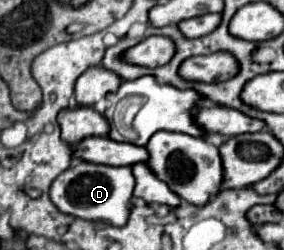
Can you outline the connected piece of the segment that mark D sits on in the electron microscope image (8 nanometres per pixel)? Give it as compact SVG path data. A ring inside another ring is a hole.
M82 161L76 167L68 167L54 179L50 187L50 199L62 213L88 221L106 221L110 225L122 227L128 221L132 189L134 177L130 167L110 167Z

